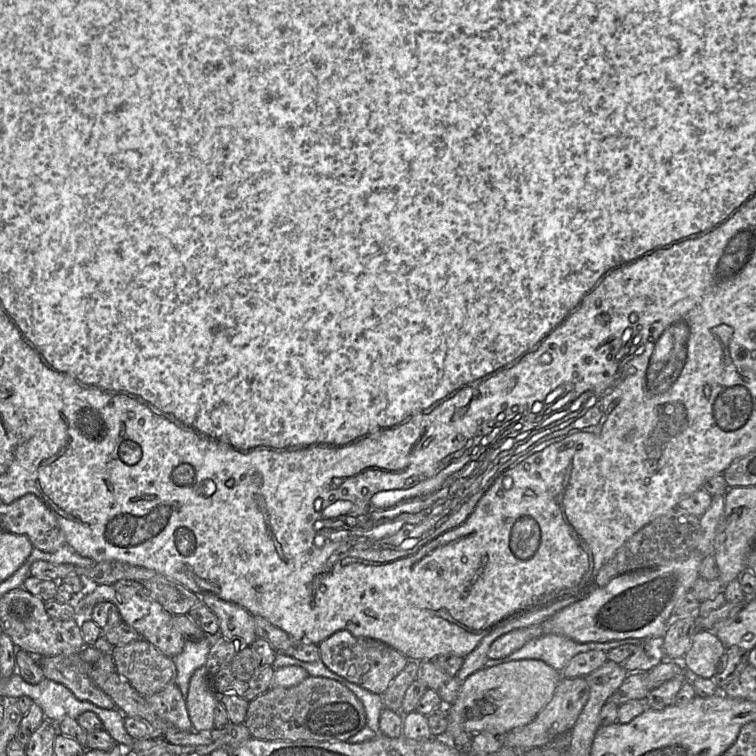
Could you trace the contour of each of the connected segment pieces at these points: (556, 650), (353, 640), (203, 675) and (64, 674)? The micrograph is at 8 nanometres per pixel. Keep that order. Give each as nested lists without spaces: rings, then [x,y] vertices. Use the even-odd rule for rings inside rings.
[[[546,634],[528,641],[519,650],[500,659],[488,659],[484,667],[494,667],[507,662],[535,659],[553,667],[558,672],[563,672],[568,662],[577,654],[591,650],[610,651],[613,648],[624,644],[641,645],[643,639],[627,638],[609,642],[578,643],[574,640],[557,635]]]
[[[339,630],[319,645],[320,659],[332,672],[372,693],[383,695],[392,680],[410,661],[399,651],[372,638],[356,637]]]
[[[206,667],[197,669],[190,678],[188,694],[185,698],[194,731],[214,729],[214,710],[219,696],[209,681]]]
[[[80,653],[72,655],[39,657],[38,663],[46,679],[64,685],[74,694],[77,699],[90,702],[104,709],[116,708],[113,700],[89,679],[90,663],[83,661]]]

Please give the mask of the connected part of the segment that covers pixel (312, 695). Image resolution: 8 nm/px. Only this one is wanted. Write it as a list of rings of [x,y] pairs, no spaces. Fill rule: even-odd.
[[[309,676],[296,686],[270,688],[249,701],[244,724],[260,740],[343,742],[365,728],[367,718],[363,703],[346,686]]]

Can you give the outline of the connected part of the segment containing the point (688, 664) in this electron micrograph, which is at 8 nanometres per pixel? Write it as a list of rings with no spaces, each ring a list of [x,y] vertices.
[[[697,631],[681,662],[690,673],[710,679],[715,674],[720,658],[725,651],[725,645],[713,632]]]

